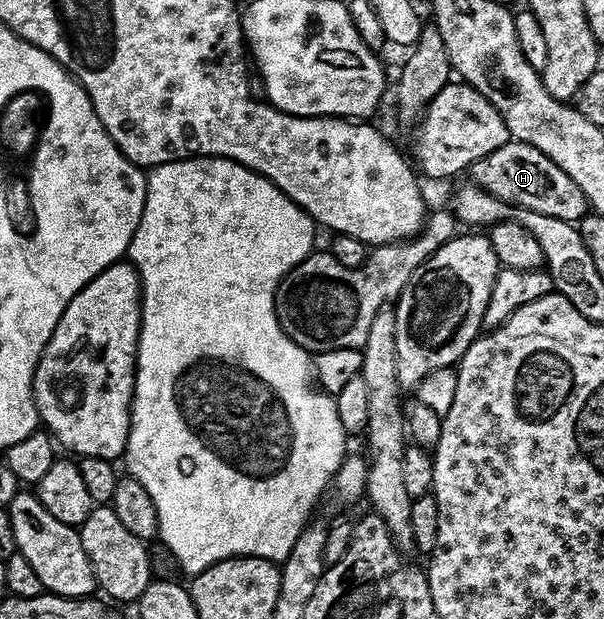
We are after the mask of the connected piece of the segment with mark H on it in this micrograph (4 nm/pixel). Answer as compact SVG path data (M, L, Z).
M511 141L500 145L500 149L488 153L488 157L470 166L468 175L489 195L495 195L500 201L513 206L523 207L526 211L544 213L573 224L588 214L588 204L580 185L576 185L576 181L572 181L572 177L568 177L568 173L564 173L556 161L527 143Z

